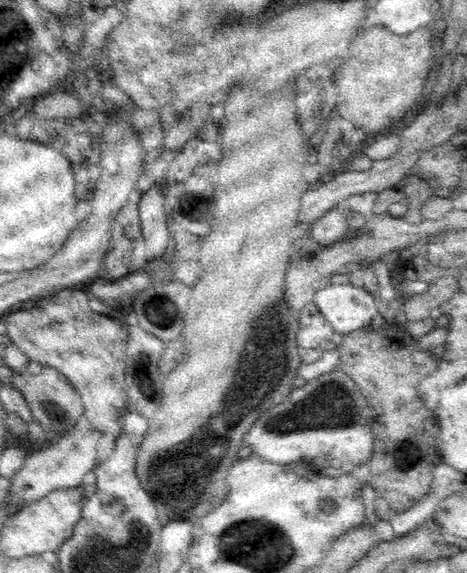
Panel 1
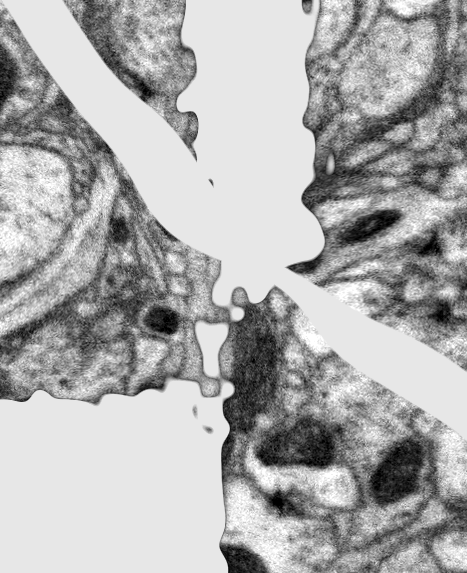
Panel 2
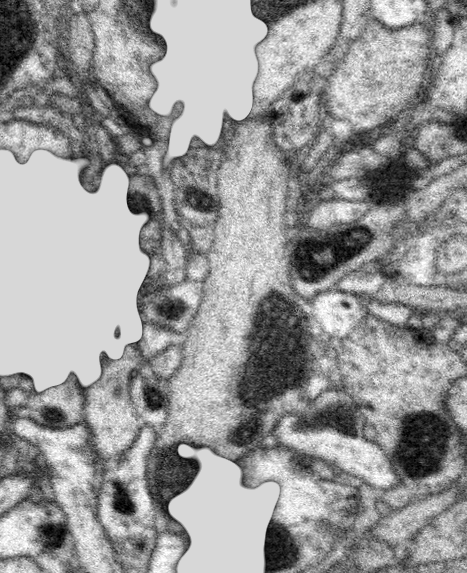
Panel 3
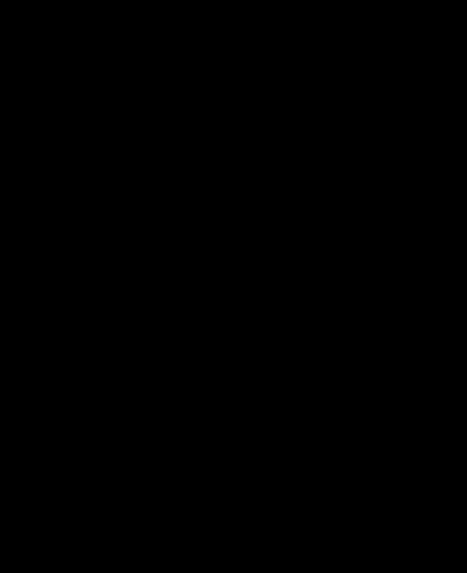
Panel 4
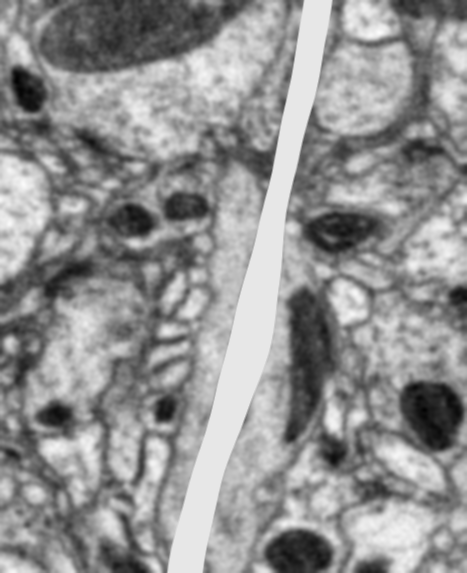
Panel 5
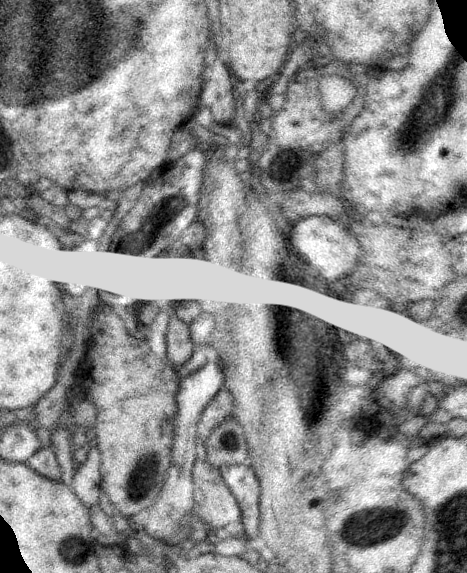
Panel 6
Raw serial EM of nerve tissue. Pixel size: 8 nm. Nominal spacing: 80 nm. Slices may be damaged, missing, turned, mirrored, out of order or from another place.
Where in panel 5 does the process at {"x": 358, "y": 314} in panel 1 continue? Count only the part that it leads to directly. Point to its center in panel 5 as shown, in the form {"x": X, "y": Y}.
{"x": 349, "y": 304}

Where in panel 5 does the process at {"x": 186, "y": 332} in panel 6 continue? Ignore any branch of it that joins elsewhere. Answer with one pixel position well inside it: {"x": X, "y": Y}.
{"x": 174, "y": 290}

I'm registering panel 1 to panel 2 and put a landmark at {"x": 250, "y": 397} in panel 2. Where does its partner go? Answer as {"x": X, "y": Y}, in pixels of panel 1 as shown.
{"x": 261, "y": 382}

